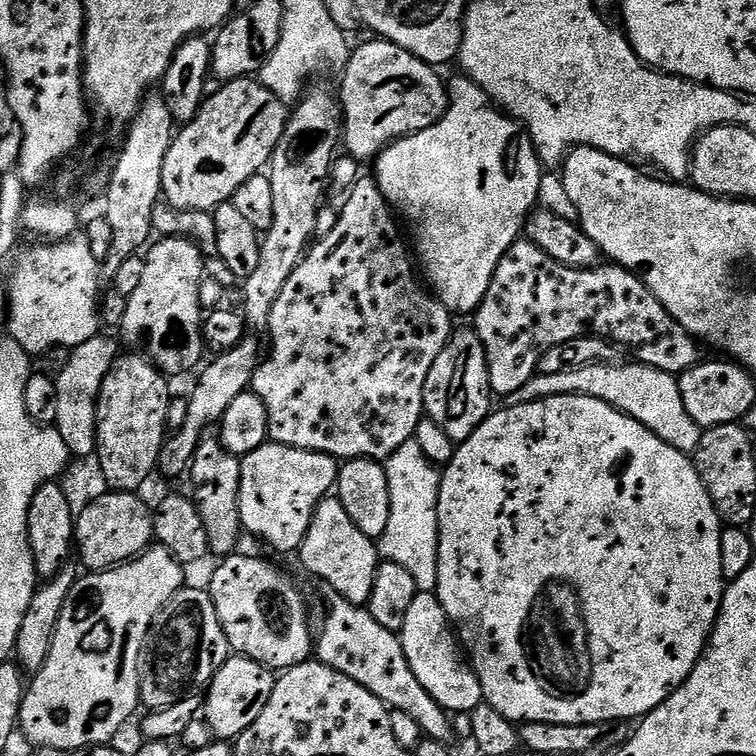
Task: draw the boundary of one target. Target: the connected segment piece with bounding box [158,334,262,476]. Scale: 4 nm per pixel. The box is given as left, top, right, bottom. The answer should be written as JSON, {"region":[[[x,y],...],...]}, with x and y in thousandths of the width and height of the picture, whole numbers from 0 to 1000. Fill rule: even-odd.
{"region":[[[328,442],[315,452],[315,458],[298,460],[295,466],[282,470],[279,475],[269,483],[267,491],[263,493],[266,497],[261,500],[259,509],[254,513],[254,524],[247,525],[246,558],[241,565],[231,567],[213,590],[210,628],[238,630],[242,624],[245,628],[253,620],[257,595],[262,595],[265,583],[271,581],[274,571],[270,570],[279,561],[280,565],[290,562],[292,553],[304,537],[304,532],[310,532],[310,526],[315,526],[315,521],[332,515],[336,495],[344,487],[347,455],[344,460],[343,447]],[[279,475],[280,478],[278,478]]]}

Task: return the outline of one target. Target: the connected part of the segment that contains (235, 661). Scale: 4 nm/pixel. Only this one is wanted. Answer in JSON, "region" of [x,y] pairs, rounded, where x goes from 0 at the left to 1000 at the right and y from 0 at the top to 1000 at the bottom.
{"region":[[[303,866],[296,877],[272,906],[272,917],[267,926],[267,951],[274,955],[282,975],[296,981],[311,980],[325,966],[325,960],[336,956],[336,950],[352,939],[352,929],[357,929],[357,918],[362,918],[368,894],[361,885],[343,878],[329,868]]]}

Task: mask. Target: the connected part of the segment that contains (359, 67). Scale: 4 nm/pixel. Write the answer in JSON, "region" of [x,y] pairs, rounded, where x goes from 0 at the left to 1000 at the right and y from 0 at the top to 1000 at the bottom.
{"region":[[[491,50],[476,65],[464,70],[462,82],[452,94],[455,107],[447,115],[447,131],[452,139],[452,196],[471,212],[496,213],[507,196],[549,175],[574,167],[593,144],[593,119],[589,107],[575,89],[554,79],[548,71],[532,66],[532,61],[515,53]]]}

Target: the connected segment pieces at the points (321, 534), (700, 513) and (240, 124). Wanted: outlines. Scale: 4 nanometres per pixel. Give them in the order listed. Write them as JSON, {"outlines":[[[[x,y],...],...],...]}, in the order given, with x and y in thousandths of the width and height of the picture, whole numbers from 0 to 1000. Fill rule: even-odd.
{"outlines":[[[[430,659],[415,675],[415,685],[410,690],[410,701],[405,701],[405,712],[394,728],[394,737],[402,751],[413,762],[419,762],[429,772],[435,772],[448,792],[464,799],[485,800],[489,780],[495,778],[497,750],[505,743],[499,716],[489,713],[468,690],[463,690],[463,680],[458,680],[458,669],[452,669],[448,659]]],[[[761,522],[750,530],[751,534],[742,542],[737,550],[720,550],[720,529],[702,529],[690,536],[693,545],[693,557],[689,558],[688,566],[693,570],[693,583],[683,593],[683,545],[684,541],[677,537],[667,537],[667,541],[652,544],[622,574],[622,579],[612,583],[604,591],[601,606],[595,612],[586,615],[585,628],[582,631],[582,652],[579,653],[579,770],[577,771],[575,786],[585,796],[585,802],[593,813],[593,824],[606,837],[607,851],[622,874],[624,888],[628,889],[632,902],[640,914],[640,926],[647,934],[652,935],[659,944],[679,955],[701,955],[701,956],[738,956],[738,958],[795,958],[796,955],[841,955],[848,950],[865,940],[872,931],[881,929],[886,918],[892,918],[894,910],[907,902],[910,893],[918,886],[918,881],[926,873],[926,866],[931,864],[931,856],[935,854],[937,847],[942,843],[942,835],[947,827],[947,819],[955,802],[955,791],[960,769],[955,759],[955,689],[952,681],[947,677],[944,664],[923,627],[917,604],[909,598],[898,598],[890,593],[876,595],[876,589],[870,574],[865,574],[849,558],[844,558],[836,550],[829,550],[827,545],[819,545],[811,534],[796,532],[784,524]],[[720,635],[746,635],[742,640],[724,640]]],[[[339,103],[304,106],[290,112],[286,123],[276,126],[253,161],[231,176],[214,224],[216,263],[224,275],[234,279],[270,279],[279,282],[288,272],[303,269],[307,258],[331,235],[345,231],[353,224],[373,172],[378,172],[384,143],[352,112]]]]}

